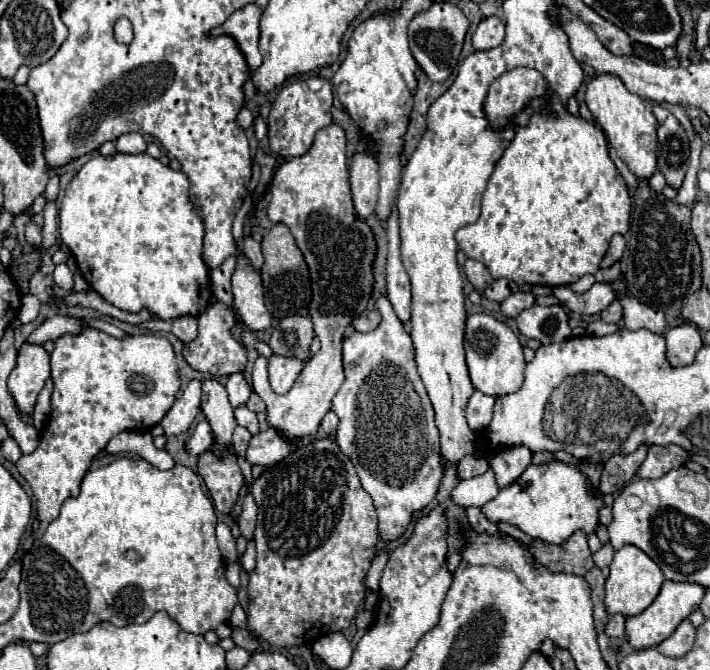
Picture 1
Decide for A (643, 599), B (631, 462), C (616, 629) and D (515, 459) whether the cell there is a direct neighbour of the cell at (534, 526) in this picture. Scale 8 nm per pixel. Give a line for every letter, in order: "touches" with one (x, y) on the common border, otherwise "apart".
A: apart
B: touches (600, 475)
C: apart
D: touches (517, 478)

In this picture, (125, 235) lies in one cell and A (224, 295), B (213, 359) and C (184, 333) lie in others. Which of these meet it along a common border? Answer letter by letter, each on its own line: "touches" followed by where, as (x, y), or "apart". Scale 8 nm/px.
A: touches (210, 283)
B: touches (203, 312)
C: touches (182, 316)

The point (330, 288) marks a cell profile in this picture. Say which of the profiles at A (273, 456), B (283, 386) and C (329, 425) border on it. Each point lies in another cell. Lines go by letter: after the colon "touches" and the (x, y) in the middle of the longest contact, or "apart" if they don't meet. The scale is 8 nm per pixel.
A: touches (282, 435)
B: touches (270, 383)
C: touches (322, 419)

